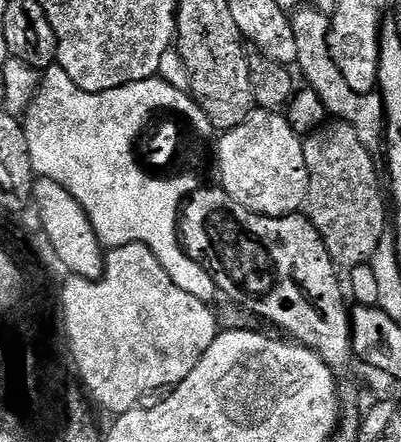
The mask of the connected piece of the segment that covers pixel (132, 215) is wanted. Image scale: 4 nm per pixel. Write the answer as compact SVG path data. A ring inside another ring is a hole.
M54 63L41 73L37 98L29 106L23 126L30 147L33 172L37 177L55 179L59 187L66 189L81 204L102 246L118 249L120 245L131 243L145 245L156 257L160 257L171 279L175 279L183 291L206 303L213 303L219 297L215 279L204 265L195 263L195 259L189 257L179 236L179 214L186 200L202 188L203 181L193 173L164 177L157 170L167 168L173 157L177 161L183 160L184 149L198 148L199 156L205 157L208 153L210 156L215 130L211 119L203 115L193 96L179 91L179 87L171 87L171 83L161 80L160 76L143 79L139 83L127 83L111 91L88 93L71 83L71 75L67 75L61 65Z

